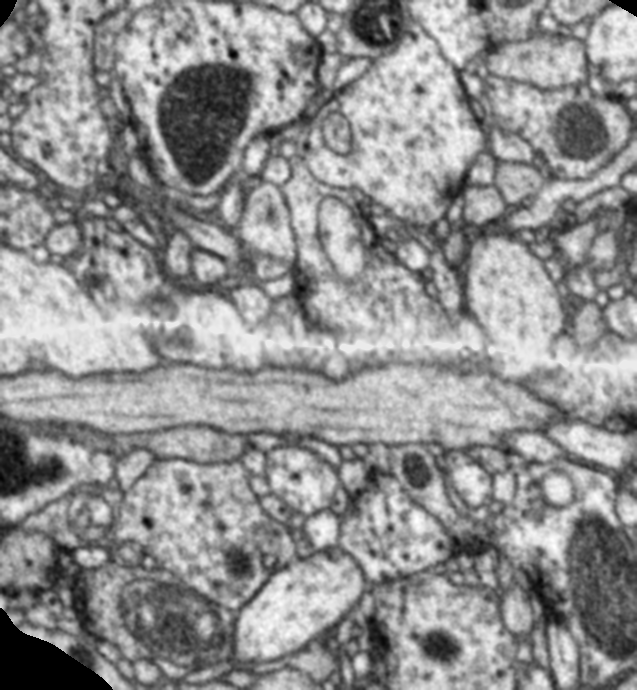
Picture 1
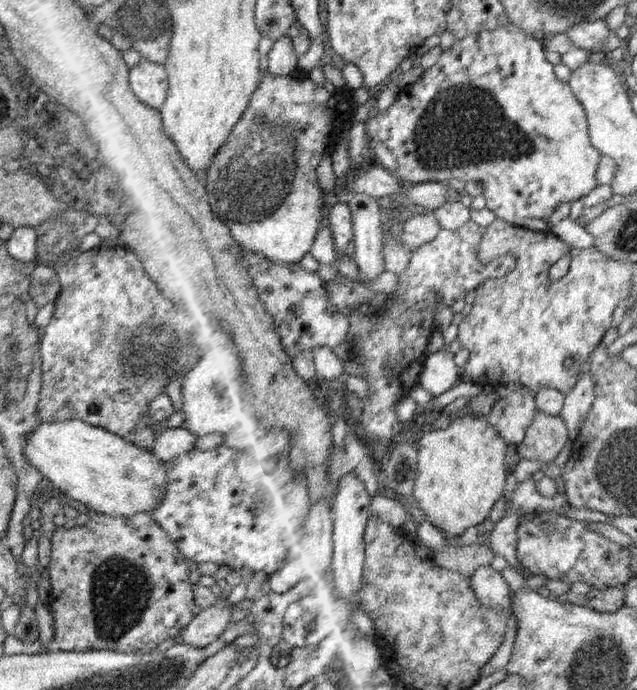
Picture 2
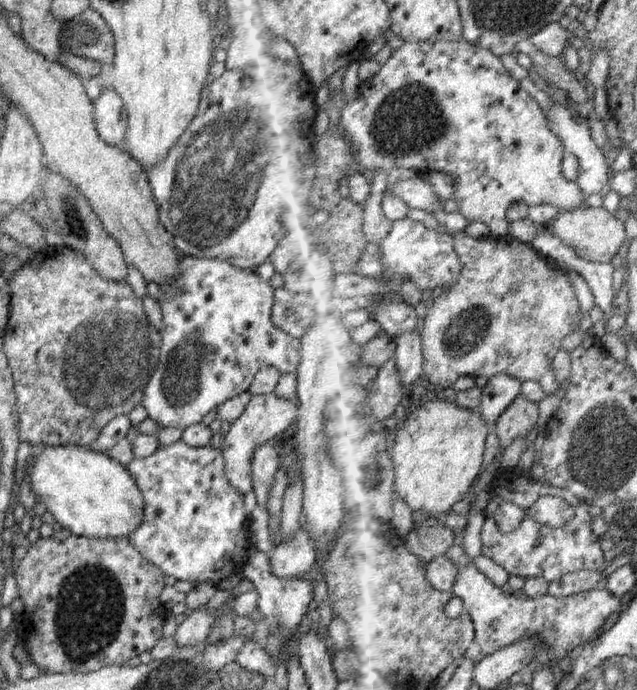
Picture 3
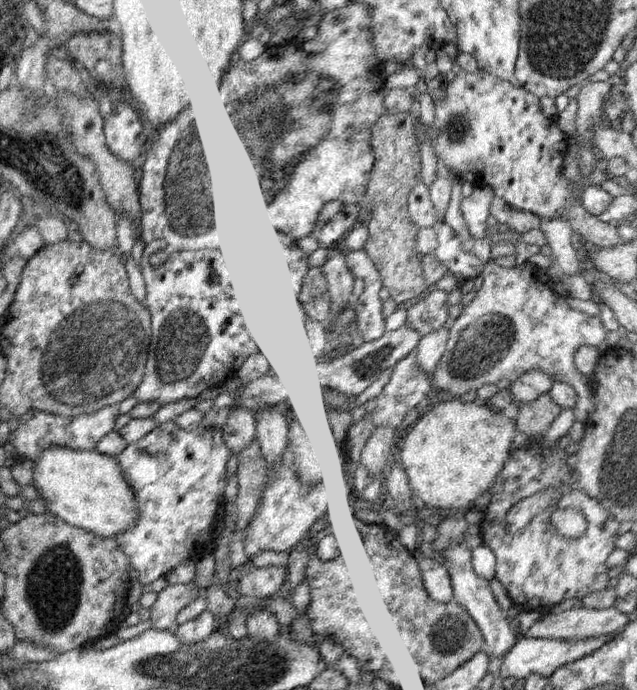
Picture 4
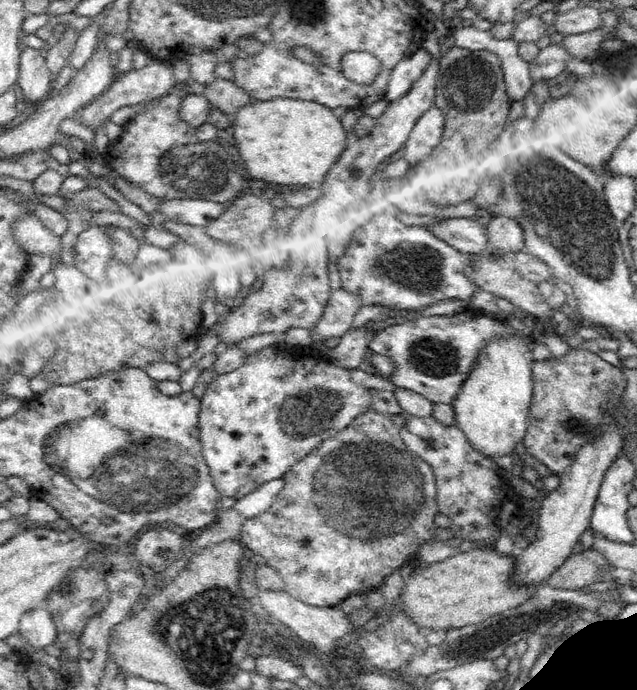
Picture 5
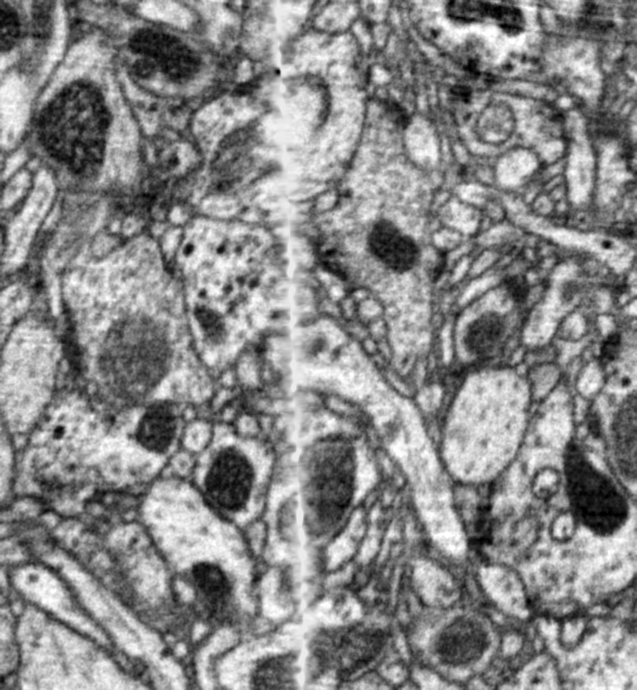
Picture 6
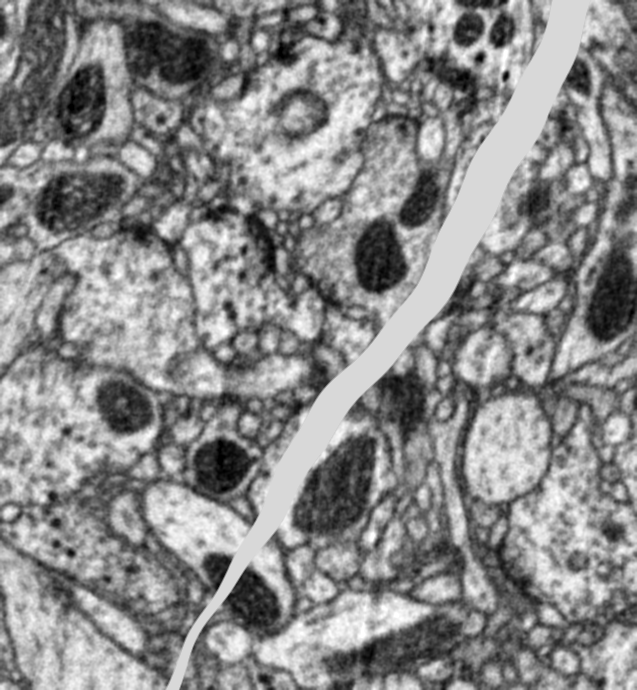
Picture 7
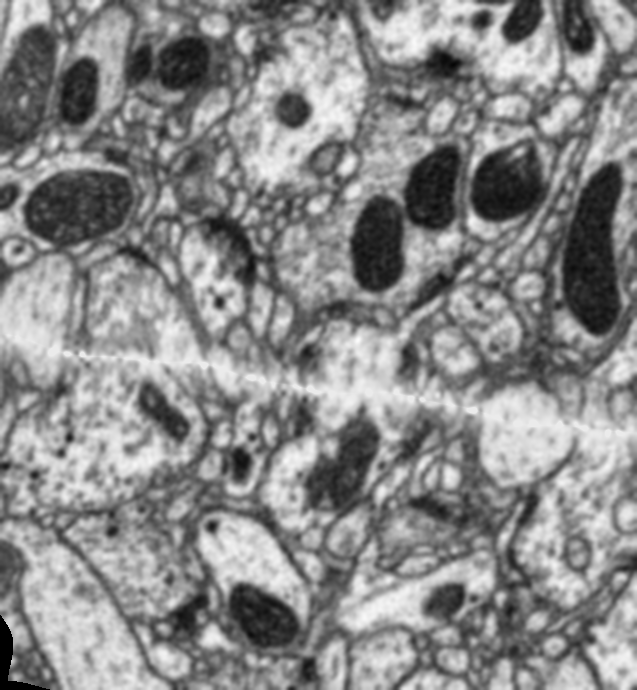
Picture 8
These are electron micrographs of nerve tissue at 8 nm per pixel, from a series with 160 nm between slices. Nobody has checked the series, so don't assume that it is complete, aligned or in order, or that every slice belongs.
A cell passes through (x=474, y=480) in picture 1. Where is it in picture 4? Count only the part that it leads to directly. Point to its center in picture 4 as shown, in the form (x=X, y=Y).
(x=179, y=474)

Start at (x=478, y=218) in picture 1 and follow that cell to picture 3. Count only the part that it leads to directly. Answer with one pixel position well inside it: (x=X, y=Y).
(x=501, y=389)

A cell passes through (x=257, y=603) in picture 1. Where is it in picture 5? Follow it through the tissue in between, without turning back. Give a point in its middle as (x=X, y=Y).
(x=492, y=413)

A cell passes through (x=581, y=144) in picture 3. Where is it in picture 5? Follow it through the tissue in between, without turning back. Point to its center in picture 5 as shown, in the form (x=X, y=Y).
(x=0, y=75)

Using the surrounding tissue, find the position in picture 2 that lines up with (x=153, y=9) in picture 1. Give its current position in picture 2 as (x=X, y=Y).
(x=525, y=32)

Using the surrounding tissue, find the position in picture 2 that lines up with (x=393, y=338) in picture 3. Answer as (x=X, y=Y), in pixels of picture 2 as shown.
(x=432, y=336)

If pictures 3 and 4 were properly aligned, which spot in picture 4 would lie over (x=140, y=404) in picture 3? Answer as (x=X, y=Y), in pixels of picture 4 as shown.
(x=124, y=392)

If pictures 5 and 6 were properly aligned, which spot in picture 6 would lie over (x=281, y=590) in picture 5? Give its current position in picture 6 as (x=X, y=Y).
(x=83, y=241)

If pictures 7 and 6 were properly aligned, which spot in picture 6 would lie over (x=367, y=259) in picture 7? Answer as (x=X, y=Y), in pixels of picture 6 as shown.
(x=376, y=241)

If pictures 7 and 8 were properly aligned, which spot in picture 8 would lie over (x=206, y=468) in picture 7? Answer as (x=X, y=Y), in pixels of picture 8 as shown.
(x=228, y=473)

